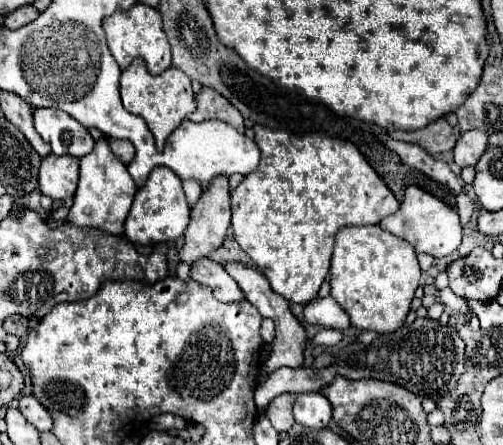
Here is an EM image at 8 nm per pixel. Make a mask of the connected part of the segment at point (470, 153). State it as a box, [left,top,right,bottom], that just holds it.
[455,129,487,167]

